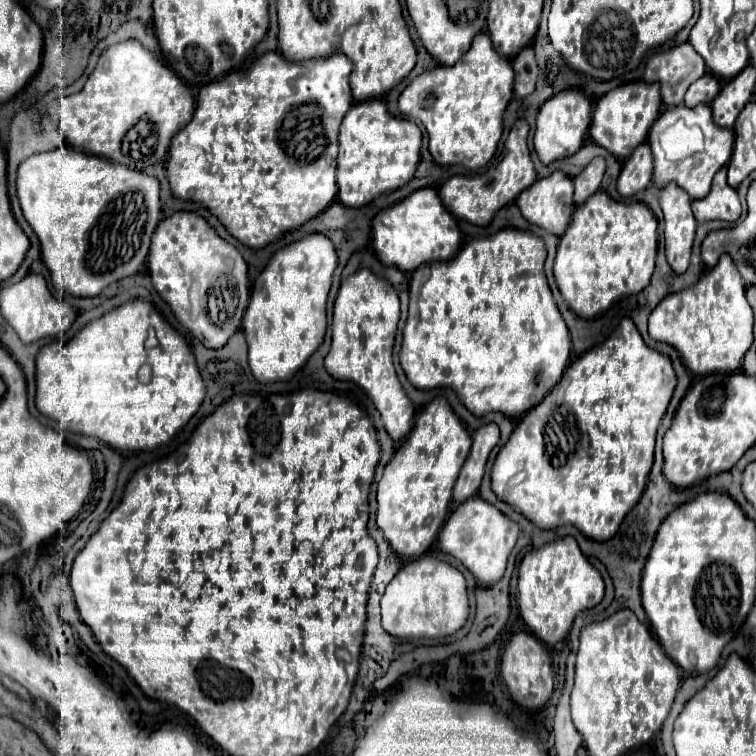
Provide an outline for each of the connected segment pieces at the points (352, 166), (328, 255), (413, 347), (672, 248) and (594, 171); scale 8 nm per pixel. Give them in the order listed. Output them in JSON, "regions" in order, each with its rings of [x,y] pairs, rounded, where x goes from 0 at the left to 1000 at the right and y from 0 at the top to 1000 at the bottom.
{"regions":[[[[491,131],[480,136],[470,136],[462,149],[456,152],[448,173],[448,205],[446,205],[446,245],[448,245],[448,258],[446,263],[456,274],[480,274],[491,269],[499,258],[522,253],[541,242],[549,231],[549,224],[557,210],[557,173],[546,160],[533,160],[522,157],[520,152],[512,149],[512,142],[507,134]]],[[[414,308],[377,327],[377,332],[382,335],[382,340],[366,340],[364,335],[348,361],[337,369],[332,382],[332,398],[321,419],[321,438],[329,456],[329,485],[343,507],[382,504],[419,464],[433,433],[433,390],[438,382],[440,358],[446,353],[443,324],[430,311]]],[[[663,303],[660,308],[649,311],[647,316],[626,316],[620,321],[615,321],[597,345],[565,348],[565,351],[557,351],[552,358],[546,358],[544,374],[541,374],[541,419],[538,419],[538,430],[533,435],[533,454],[530,454],[530,464],[528,464],[528,480],[530,480],[538,501],[544,504],[544,509],[552,515],[560,515],[560,517],[575,515],[575,512],[594,512],[607,522],[610,533],[631,552],[639,552],[642,546],[655,544],[655,546],[665,546],[671,552],[687,554],[689,549],[694,549],[694,544],[702,544],[705,538],[710,538],[710,533],[716,533],[716,528],[721,528],[721,522],[726,522],[726,517],[731,517],[731,512],[742,504],[742,496],[755,472],[753,435],[724,380],[721,353],[718,353],[721,340],[724,340],[721,321],[713,313],[708,313],[705,308],[684,306],[684,303]]],[[[901,247],[866,250],[880,282],[880,337],[890,361],[901,364],[911,353],[914,327],[919,316],[919,290],[914,279],[914,263]]],[[[787,208],[763,234],[758,234],[763,271],[774,269],[774,263],[779,263],[784,255],[792,253],[798,231],[800,231],[800,213],[795,208]]]]}

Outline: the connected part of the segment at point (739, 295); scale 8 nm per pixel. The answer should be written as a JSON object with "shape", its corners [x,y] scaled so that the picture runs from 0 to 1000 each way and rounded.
{"shape":[[[954,337],[948,353],[933,358],[917,380],[882,390],[858,417],[858,443],[866,451],[877,451],[877,454],[885,454],[888,459],[893,459],[898,464],[906,485],[917,496],[930,499],[930,496],[940,496],[940,493],[964,493],[964,496],[975,493],[980,488],[985,467],[991,464],[991,459],[996,454],[996,411],[985,396],[985,374],[983,374],[975,353],[970,351],[967,340]]]}

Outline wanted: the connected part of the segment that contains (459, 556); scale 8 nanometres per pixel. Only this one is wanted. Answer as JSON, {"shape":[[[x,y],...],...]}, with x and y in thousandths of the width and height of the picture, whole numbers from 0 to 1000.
{"shape":[[[628,655],[626,660],[618,660],[597,679],[586,700],[581,702],[578,718],[586,731],[599,734],[604,742],[610,742],[623,755],[634,774],[652,774],[668,758],[673,731],[684,718],[684,708],[687,697],[676,687],[671,687],[660,673],[639,663],[634,655]]]}

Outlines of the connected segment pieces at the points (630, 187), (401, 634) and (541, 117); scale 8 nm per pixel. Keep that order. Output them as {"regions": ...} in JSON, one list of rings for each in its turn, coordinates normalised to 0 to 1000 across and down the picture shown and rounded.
{"regions":[[[[845,192],[832,210],[824,216],[824,226],[816,239],[816,253],[824,261],[835,261],[843,253],[851,253],[861,245],[864,237],[864,202],[858,200],[858,192]]],[[[557,734],[530,750],[504,790],[504,829],[525,845],[599,840],[615,827],[618,813],[620,792],[615,763],[573,734]]],[[[763,118],[742,120],[742,126],[734,126],[726,134],[721,134],[718,142],[713,144],[710,171],[705,181],[705,192],[713,210],[724,218],[724,216],[731,216],[737,210],[763,202],[774,189],[779,165],[782,165],[782,136],[769,120]]]]}

